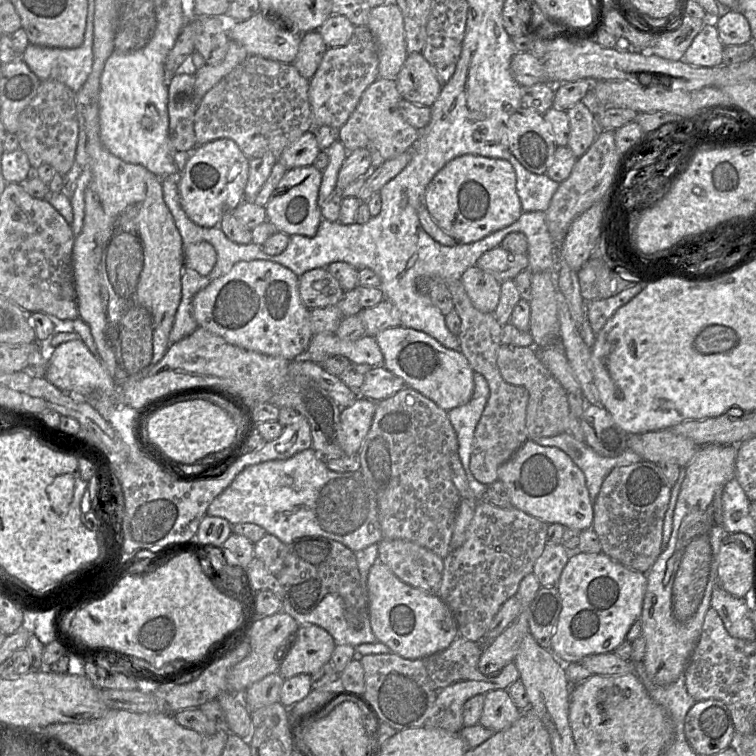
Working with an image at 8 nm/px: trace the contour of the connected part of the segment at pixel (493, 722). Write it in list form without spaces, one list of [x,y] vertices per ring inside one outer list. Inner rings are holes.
[[[493,690],[485,693],[480,725],[499,732],[509,728],[522,714],[513,703],[507,690]]]

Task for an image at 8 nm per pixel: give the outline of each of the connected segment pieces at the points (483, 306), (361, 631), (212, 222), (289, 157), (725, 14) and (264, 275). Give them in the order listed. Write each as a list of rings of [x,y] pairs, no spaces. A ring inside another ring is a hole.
[[[479,267],[468,268],[461,277],[473,306],[483,313],[494,313],[500,301],[501,283]]]
[[[284,592],[282,611],[292,616],[299,626],[315,624],[322,627],[334,638],[336,645],[353,646],[355,651],[363,656],[392,652],[389,647],[377,640],[371,628],[369,615],[365,617],[361,626],[352,626],[348,623],[344,600],[338,594],[327,594],[312,612],[302,614],[290,605]]]
[[[222,138],[197,145],[190,151],[184,170],[178,176],[180,204],[195,224],[217,227],[227,212],[232,212],[243,200],[249,175],[249,159],[231,139]]]
[[[307,131],[283,150],[278,161],[287,169],[310,166],[320,151],[314,131]]]
[[[722,8],[721,15],[713,20],[724,46],[752,42],[749,22],[740,11]]]
[[[266,260],[240,261],[227,274],[213,280],[194,296],[192,316],[198,327],[222,337],[231,345],[294,360],[303,355],[314,335],[310,310],[303,304],[298,287],[299,277],[285,266]]]

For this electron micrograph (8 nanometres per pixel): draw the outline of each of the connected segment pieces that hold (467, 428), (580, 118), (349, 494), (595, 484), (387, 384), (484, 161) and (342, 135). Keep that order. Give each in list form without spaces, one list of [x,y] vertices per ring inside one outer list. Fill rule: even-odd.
[[[474,372],[474,392],[471,400],[460,407],[447,411],[449,420],[457,435],[458,454],[465,470],[469,486],[478,500],[485,499],[487,485],[479,482],[470,470],[470,459],[473,451],[474,432],[482,416],[490,395],[487,380]]]
[[[578,102],[566,110],[570,123],[568,147],[576,158],[581,157],[595,141],[599,129],[596,117],[584,102]]]
[[[312,447],[289,459],[271,460],[246,467],[211,502],[207,515],[224,518],[232,525],[257,524],[285,545],[306,536],[322,536],[338,541],[355,552],[361,581],[366,586],[370,568],[378,560],[378,543],[383,539],[376,494],[361,470],[343,473],[332,471],[327,467],[325,459]]]
[[[565,432],[553,437],[538,438],[535,442],[541,446],[559,448],[573,460],[585,475],[586,487],[593,502],[603,481],[614,468],[643,460],[640,455],[629,448],[616,457],[601,456],[586,442],[578,441]]]
[[[384,366],[372,367],[357,392],[358,397],[375,402],[389,398],[406,387],[405,381]]]
[[[473,154],[452,159],[434,176],[426,188],[424,205],[437,225],[462,244],[513,224],[523,212],[510,162]]]
[[[377,78],[366,88],[354,111],[338,129],[338,140],[348,152],[359,148],[368,150],[371,156],[370,167],[374,169],[409,150],[417,140],[419,130],[408,124],[400,115],[398,104],[401,99],[395,80]]]

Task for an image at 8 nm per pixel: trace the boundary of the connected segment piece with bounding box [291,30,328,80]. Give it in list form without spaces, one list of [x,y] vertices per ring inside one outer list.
[[[318,31],[304,33],[301,35],[298,53],[291,64],[302,77],[310,80],[327,49],[328,47]]]

